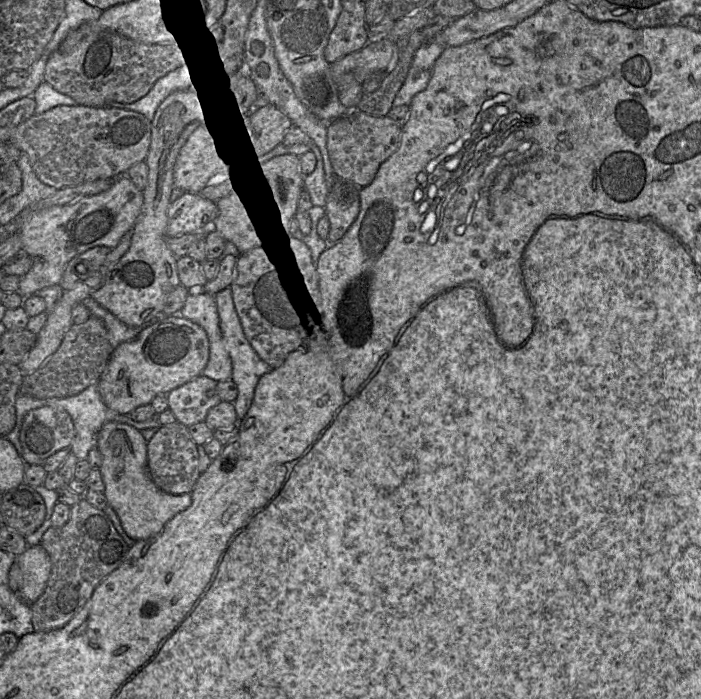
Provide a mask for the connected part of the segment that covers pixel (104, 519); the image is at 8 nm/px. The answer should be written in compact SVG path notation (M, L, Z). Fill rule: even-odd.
M85 498L71 506L65 525L45 531L40 545L48 553L52 567L43 594L30 606L34 632L64 627L85 606L97 586L124 562L130 549L108 515Z

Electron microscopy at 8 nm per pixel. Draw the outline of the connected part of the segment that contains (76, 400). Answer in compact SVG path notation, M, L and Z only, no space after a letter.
M94 383L84 389L82 392L75 396L70 396L66 398L48 398L48 399L37 399L32 396L18 394L16 401L15 401L15 409L16 409L16 424L13 430L7 434L5 437L8 441L10 441L15 449L17 450L18 454L22 456L22 446L20 443L20 429L22 426L22 422L26 416L26 414L36 408L40 408L43 406L49 406L57 410L63 410L67 412L73 422L74 425L74 438L69 448L70 452L72 452L78 460L87 460L88 453L91 449L97 447L97 440L98 440L98 433L103 426L104 423L108 421L117 421L122 422L132 427L136 428L137 430L146 430L146 429L153 429L159 428L160 423L158 422L157 418L154 417L150 420L144 422L136 422L133 421L129 415L118 414L112 410L110 410L103 402L99 390L98 390L98 383Z

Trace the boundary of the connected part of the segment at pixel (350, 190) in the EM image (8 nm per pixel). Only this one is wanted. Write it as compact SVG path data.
M336 178L329 188L324 207L330 221L329 244L338 242L357 218L360 211L361 188L341 178Z

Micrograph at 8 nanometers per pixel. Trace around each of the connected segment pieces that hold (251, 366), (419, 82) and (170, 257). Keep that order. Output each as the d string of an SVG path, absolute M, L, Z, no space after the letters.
M229 287L225 288L224 290L218 292L214 298L219 316L219 325L224 347L228 352L232 363L231 380L237 386L237 397L233 402L233 405L235 408L237 421L240 421L242 418L244 418L250 407L257 382L271 368L258 357L247 341L233 304L231 289Z
M430 39L416 50L405 81L394 98L393 107L409 106L412 98L427 87L434 63L445 47Z
M177 90L170 93L157 107L150 121L150 145L144 160L148 168L148 175L143 190L143 205L132 229L131 244L126 253L109 270L103 286L91 294L93 300L130 327L151 325L161 315L166 295L180 284L176 267L177 257L165 243L167 210L174 188L175 162L188 136L199 125L203 102L193 92Z

